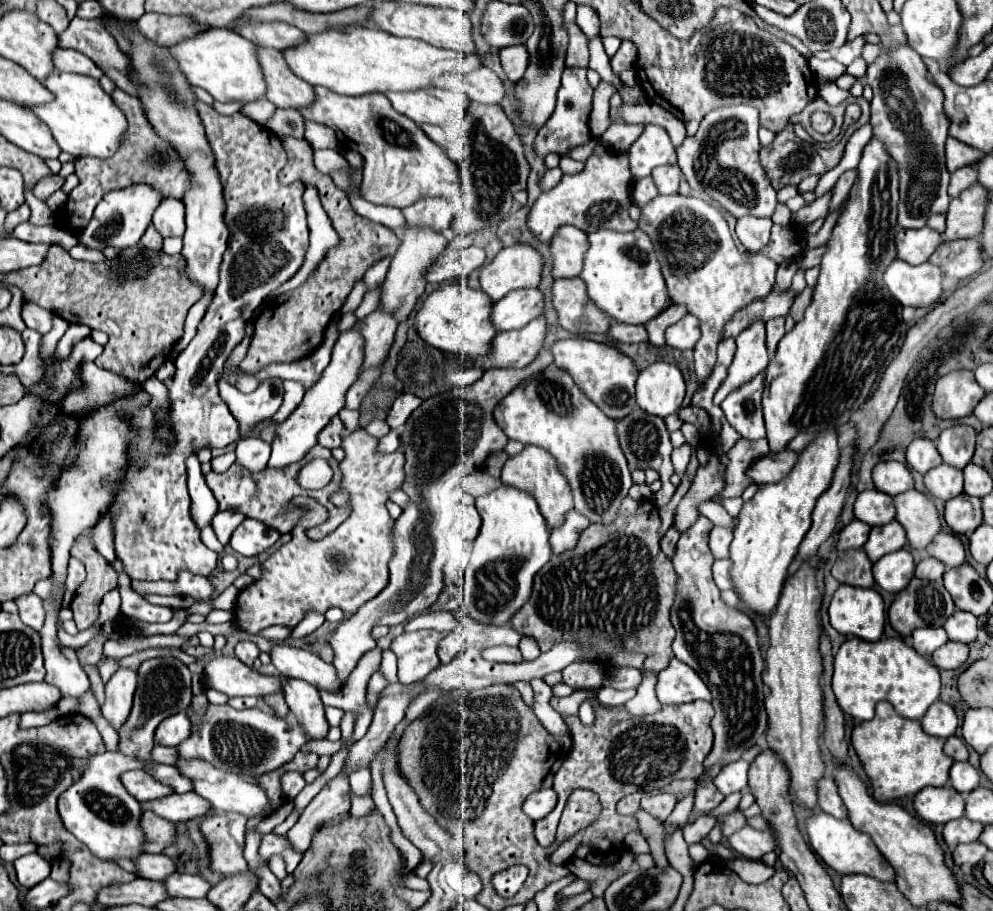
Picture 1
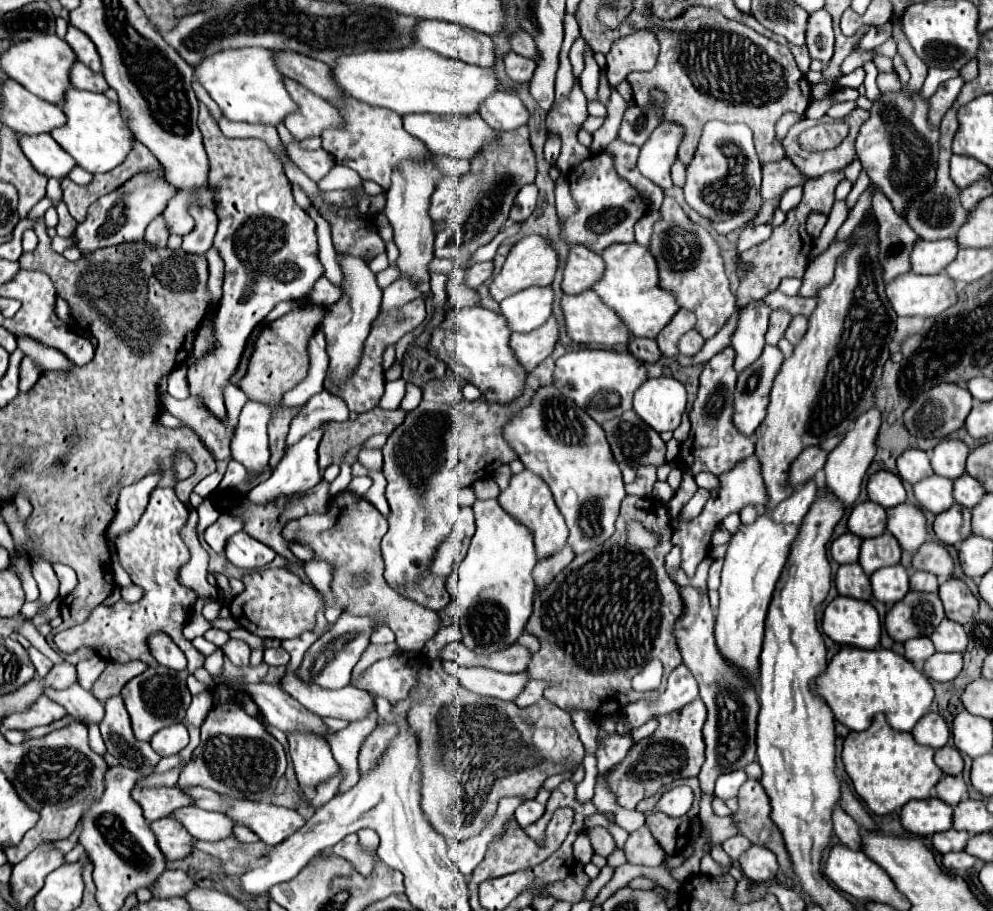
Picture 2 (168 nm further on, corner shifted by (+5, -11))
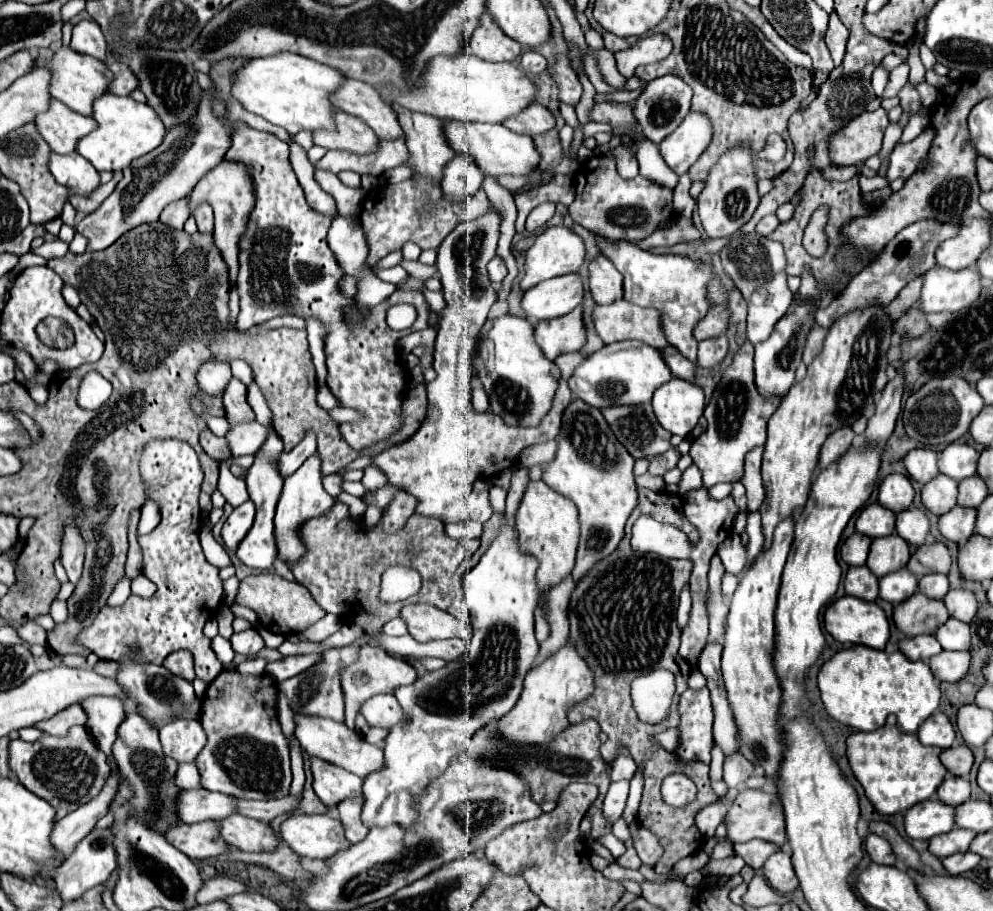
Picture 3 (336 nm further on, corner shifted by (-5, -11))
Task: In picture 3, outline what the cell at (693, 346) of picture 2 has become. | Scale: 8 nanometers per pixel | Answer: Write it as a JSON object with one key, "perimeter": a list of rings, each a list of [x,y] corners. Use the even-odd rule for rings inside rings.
{"perimeter":[[[726,335],[700,341],[700,347],[698,347],[698,365],[700,367],[714,367],[714,365],[724,361],[726,353],[728,353],[728,337]]]}

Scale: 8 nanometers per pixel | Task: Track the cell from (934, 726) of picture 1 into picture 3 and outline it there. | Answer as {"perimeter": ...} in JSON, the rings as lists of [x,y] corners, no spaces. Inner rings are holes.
{"perimeter":[[[936,711],[934,715],[930,715],[930,719],[926,719],[922,723],[922,727],[918,729],[916,735],[922,745],[934,745],[940,749],[952,747],[954,737],[956,737],[950,719],[942,711]]]}

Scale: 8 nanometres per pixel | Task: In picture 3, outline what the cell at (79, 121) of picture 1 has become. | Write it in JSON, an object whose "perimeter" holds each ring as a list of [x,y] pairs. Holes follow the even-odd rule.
{"perimeter":[[[106,93],[94,103],[94,115],[98,121],[98,129],[78,141],[78,153],[86,157],[98,171],[122,171],[134,159],[154,151],[166,135],[164,123],[158,119],[156,111],[146,103],[138,103],[132,97],[118,97],[114,93]]]}

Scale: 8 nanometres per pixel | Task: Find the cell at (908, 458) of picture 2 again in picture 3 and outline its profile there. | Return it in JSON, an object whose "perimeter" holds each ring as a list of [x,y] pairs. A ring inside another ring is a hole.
{"perimeter":[[[912,449],[906,453],[904,457],[904,467],[910,475],[910,479],[918,481],[918,483],[928,483],[930,479],[934,479],[940,471],[938,471],[938,457],[934,451],[930,449]]]}

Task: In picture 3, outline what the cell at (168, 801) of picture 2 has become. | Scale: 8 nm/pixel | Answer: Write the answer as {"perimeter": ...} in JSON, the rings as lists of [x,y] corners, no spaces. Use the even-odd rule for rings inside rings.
{"perimeter":[[[206,789],[182,791],[178,797],[178,815],[184,823],[200,823],[200,821],[222,821],[238,809],[234,807],[236,799],[232,795],[212,793]]]}

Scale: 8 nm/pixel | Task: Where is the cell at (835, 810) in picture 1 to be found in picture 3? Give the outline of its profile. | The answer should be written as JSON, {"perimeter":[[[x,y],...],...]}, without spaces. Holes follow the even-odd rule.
{"perimeter":[[[868,835],[866,837],[866,851],[870,855],[870,859],[874,863],[882,863],[882,865],[896,865],[896,855],[890,847],[890,843],[878,835]]]}

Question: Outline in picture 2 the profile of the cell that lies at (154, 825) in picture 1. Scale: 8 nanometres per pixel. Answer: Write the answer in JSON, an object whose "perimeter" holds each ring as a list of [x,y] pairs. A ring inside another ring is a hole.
{"perimeter":[[[172,817],[158,819],[150,823],[150,829],[156,835],[158,847],[164,853],[166,861],[184,859],[192,849],[192,835]]]}

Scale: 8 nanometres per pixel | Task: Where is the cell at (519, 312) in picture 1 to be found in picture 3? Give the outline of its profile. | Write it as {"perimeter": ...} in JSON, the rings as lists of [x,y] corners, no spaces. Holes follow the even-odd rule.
{"perimeter":[[[578,273],[546,279],[524,293],[522,309],[532,321],[554,319],[570,313],[584,297],[582,277]]]}

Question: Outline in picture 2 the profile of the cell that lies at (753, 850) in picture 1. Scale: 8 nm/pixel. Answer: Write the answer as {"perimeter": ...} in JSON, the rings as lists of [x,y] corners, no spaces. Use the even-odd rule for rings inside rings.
{"perimeter":[[[752,845],[740,859],[740,869],[742,873],[756,881],[756,883],[764,883],[776,877],[778,873],[778,863],[776,863],[776,855],[760,845]]]}

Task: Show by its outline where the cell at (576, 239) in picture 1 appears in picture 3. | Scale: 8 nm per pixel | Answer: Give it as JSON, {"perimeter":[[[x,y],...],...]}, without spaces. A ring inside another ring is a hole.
{"perimeter":[[[604,255],[590,263],[590,291],[598,305],[622,299],[622,275]]]}

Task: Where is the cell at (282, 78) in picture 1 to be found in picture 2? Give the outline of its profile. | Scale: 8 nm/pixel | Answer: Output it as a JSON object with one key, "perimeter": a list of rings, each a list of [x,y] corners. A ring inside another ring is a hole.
{"perimeter":[[[284,77],[284,85],[290,91],[292,101],[298,103],[298,111],[284,119],[284,125],[298,141],[306,137],[318,137],[324,129],[342,125],[340,113],[330,103],[288,77]]]}

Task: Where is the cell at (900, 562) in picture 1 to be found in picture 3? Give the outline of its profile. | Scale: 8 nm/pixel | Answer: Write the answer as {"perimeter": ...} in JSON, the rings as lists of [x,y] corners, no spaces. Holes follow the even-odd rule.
{"perimeter":[[[908,569],[894,571],[880,579],[880,597],[888,603],[902,603],[918,589],[918,577]]]}

